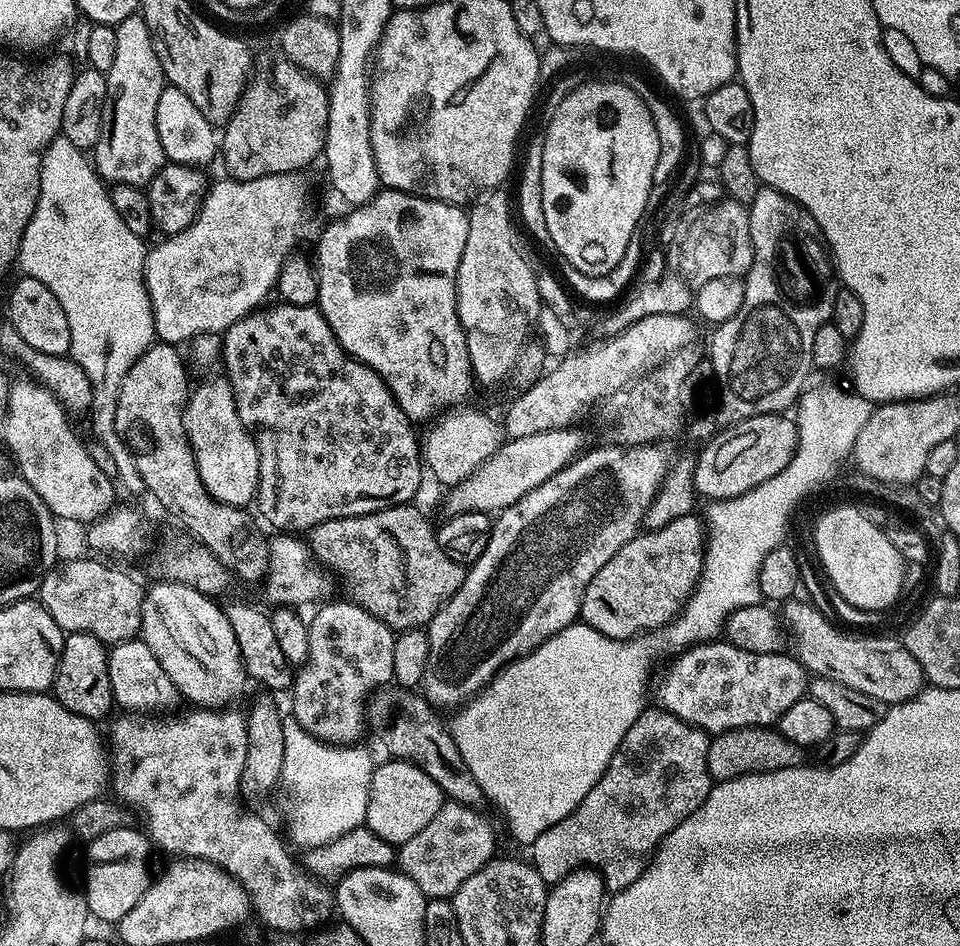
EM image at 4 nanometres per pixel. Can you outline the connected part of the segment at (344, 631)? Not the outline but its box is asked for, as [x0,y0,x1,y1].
[290,598,396,746]

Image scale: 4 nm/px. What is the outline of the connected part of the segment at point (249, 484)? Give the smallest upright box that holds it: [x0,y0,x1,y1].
[184,379,258,508]

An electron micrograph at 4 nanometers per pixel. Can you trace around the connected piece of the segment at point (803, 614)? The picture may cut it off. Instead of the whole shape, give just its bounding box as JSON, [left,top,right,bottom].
[782,598,926,706]

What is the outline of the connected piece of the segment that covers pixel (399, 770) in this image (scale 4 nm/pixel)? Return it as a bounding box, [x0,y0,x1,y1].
[366,758,446,846]

